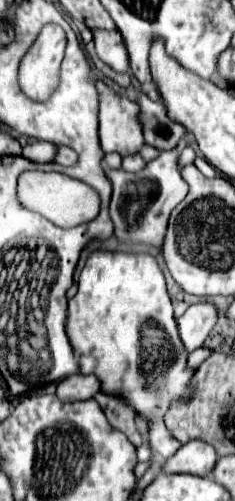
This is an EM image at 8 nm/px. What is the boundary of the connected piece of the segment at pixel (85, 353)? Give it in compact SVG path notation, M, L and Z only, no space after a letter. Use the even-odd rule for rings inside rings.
M92 253L86 267L80 273L78 293L68 301L66 333L74 345L74 353L80 363L80 373L94 373L100 381L100 391L106 395L122 397L134 413L148 417L148 443L162 457L168 459L180 449L180 443L168 433L164 425L164 415L172 403L190 401L194 387L194 369L188 367L188 353L178 337L178 325L174 321L174 309L166 291L164 275L150 255L128 255L128 253Z

